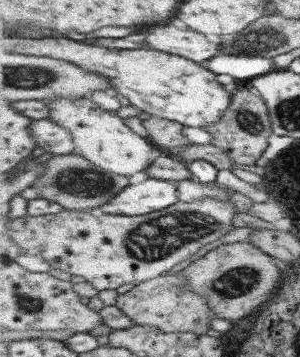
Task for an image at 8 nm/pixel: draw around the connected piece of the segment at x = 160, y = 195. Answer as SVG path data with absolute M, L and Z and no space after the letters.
M147 178L141 183L130 184L115 198L91 211L139 216L169 208L179 201L177 182Z

